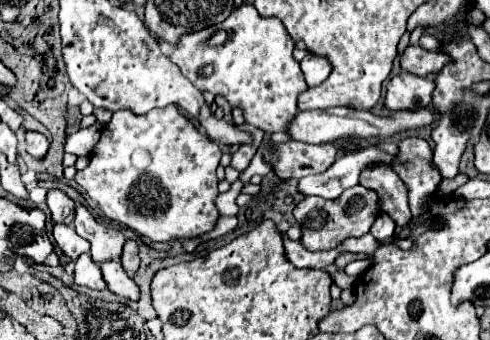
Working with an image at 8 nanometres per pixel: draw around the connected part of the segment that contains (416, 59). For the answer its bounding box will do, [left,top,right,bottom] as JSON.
[401,45,451,77]

